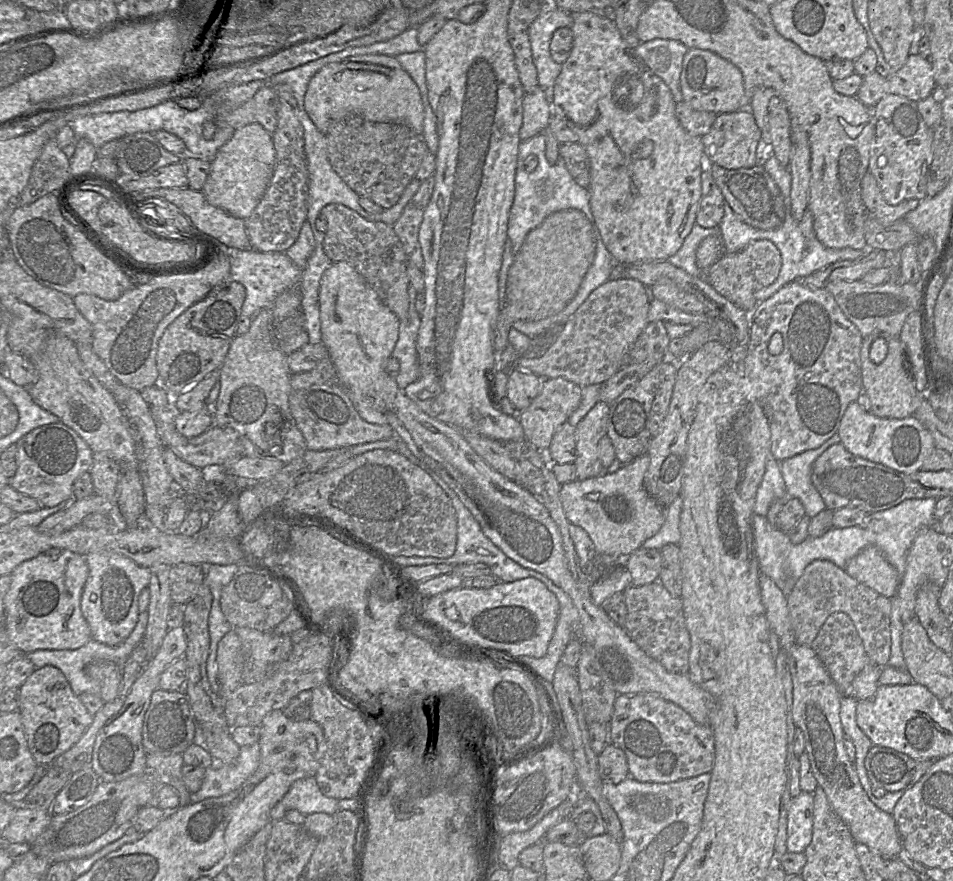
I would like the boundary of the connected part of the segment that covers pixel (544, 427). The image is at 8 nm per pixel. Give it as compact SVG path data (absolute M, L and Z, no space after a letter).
M562 377L545 379L540 393L530 406L518 413L518 419L524 429L526 440L537 449L547 453L554 434L568 421L581 401L582 387Z

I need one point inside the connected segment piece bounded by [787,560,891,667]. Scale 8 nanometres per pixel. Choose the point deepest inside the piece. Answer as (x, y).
(824, 588)

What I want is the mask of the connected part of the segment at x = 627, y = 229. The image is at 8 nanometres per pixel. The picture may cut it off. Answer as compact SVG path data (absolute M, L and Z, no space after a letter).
M574 12L572 15L571 30L573 33L573 45L569 57L562 64L562 70L555 81L553 115L561 118L567 126L578 136L590 161L590 186L591 210L595 220L595 226L599 231L600 238L618 264L628 265L645 261L665 261L674 255L683 245L684 240L690 234L694 224L701 198L701 176L706 166L703 144L701 137L688 134L681 126L675 114L676 103L669 87L656 76L635 55L623 40L613 20L599 16L592 12Z

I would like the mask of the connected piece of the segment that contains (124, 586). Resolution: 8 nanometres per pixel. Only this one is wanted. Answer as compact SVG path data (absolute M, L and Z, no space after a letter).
M95 552L85 555L85 560L89 567L89 574L84 585L80 607L81 612L91 630L91 640L116 646L126 640L134 630L138 617L138 598L141 591L147 588L150 582L150 572L148 568L137 565L131 559L112 552Z

